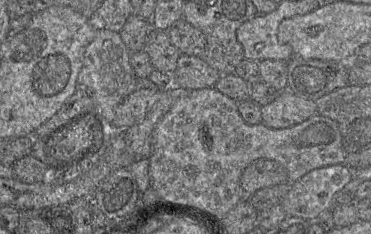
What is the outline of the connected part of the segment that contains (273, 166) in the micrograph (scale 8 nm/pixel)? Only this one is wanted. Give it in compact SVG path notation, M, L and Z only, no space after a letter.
M258 159L242 172L240 177L241 201L248 201L260 189L287 182L287 171L280 163L269 159Z

